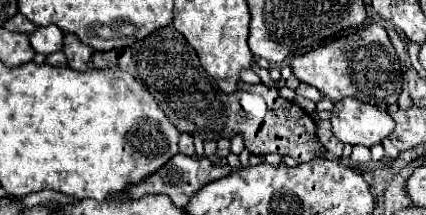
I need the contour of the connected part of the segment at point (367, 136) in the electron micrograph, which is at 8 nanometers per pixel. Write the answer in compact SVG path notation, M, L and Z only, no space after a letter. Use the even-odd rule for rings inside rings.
M349 98L335 102L331 110L331 126L333 134L343 144L373 146L393 132L395 122L377 106Z

